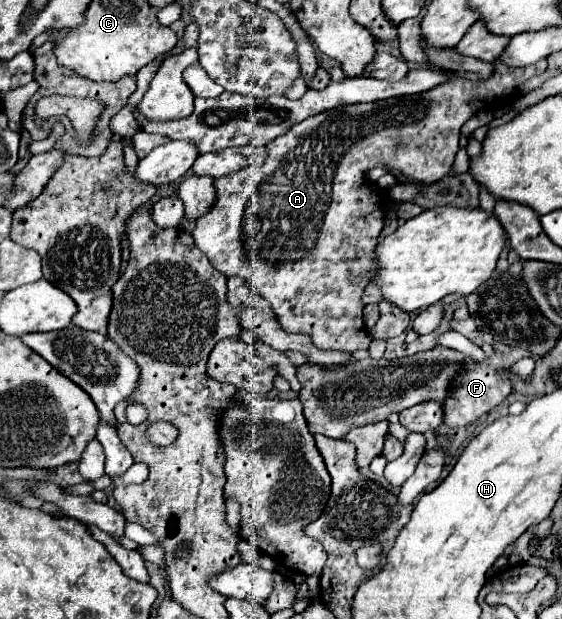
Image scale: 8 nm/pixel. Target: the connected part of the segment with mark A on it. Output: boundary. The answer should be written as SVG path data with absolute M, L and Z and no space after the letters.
M496 59L488 79L468 81L444 71L448 79L420 95L356 103L318 113L274 139L268 145L270 155L262 167L244 167L234 175L214 179L216 203L196 221L194 243L220 273L226 277L244 277L258 295L266 297L288 333L306 333L320 349L350 353L368 349L372 339L362 321L362 293L376 271L376 239L386 223L386 195L382 189L372 189L370 179L366 179L368 171L384 167L404 175L408 173L416 181L440 181L454 163L460 127L474 113L502 103L526 79L544 69L546 59L528 67L510 67L502 59Z

